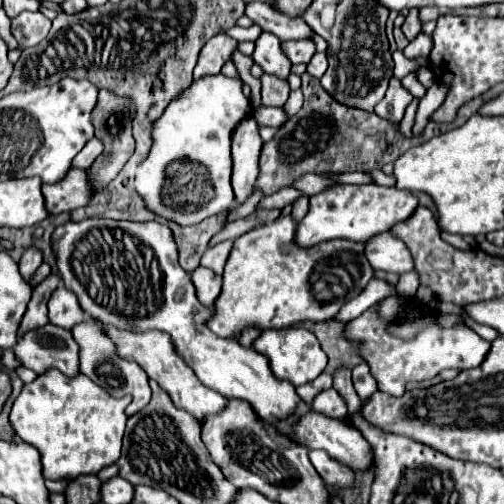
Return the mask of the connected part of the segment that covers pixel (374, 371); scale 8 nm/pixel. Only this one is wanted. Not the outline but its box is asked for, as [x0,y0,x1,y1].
[345,299,491,397]

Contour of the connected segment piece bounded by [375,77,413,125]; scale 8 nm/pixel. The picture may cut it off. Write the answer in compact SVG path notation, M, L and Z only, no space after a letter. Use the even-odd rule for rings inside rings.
M393 77L393 81L389 83L389 89L385 93L385 97L377 103L375 113L381 119L385 119L385 121L389 121L393 125L399 125L401 119L403 119L403 115L405 115L407 105L411 103L411 99L413 99L411 93L401 85L399 79Z

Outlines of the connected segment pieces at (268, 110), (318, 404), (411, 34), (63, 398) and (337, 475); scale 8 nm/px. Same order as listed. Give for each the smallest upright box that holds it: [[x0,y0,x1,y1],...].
[[253,105,287,127],[313,389,347,419],[403,9,421,41],[9,371,131,481],[309,451,353,487]]

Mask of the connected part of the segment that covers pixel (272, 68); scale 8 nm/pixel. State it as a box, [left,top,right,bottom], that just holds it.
[253,33,291,81]

